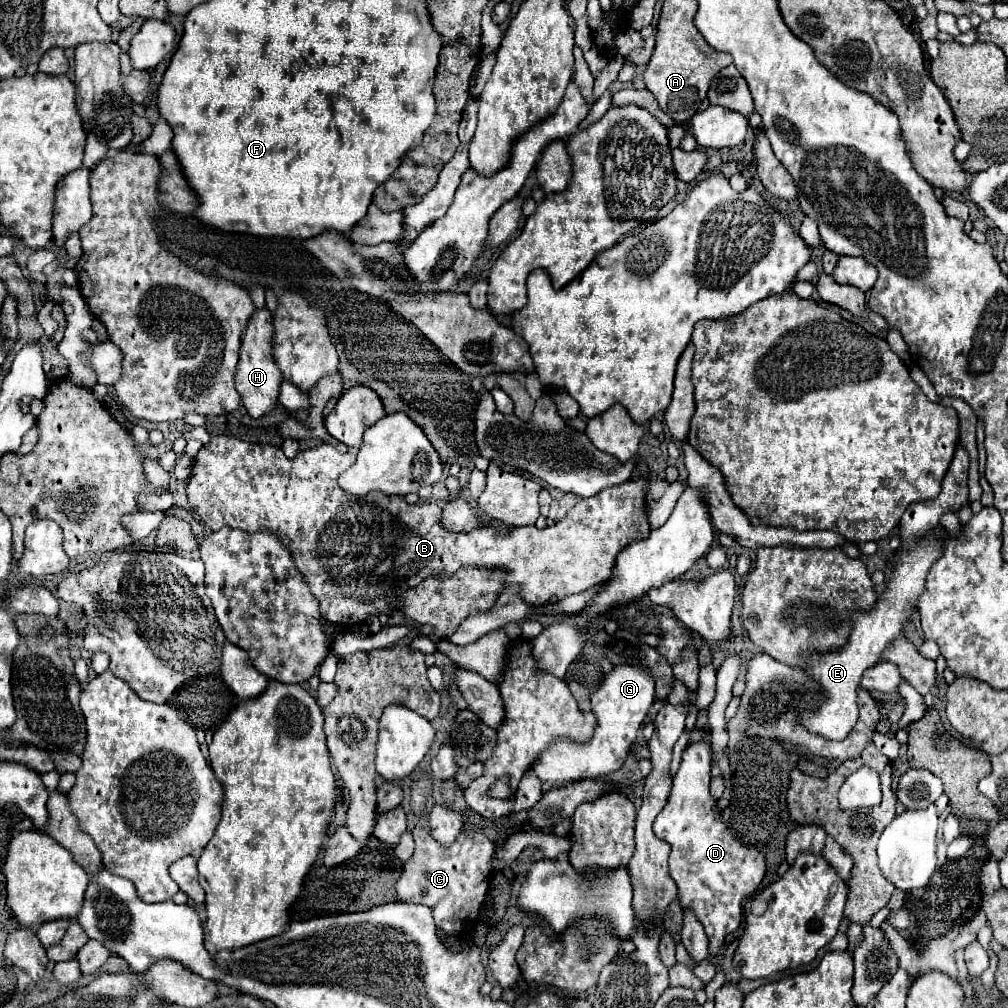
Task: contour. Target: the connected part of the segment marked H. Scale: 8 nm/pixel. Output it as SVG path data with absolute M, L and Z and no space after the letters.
M267 307L255 309L255 313L251 315L251 321L247 323L247 329L243 329L239 365L237 365L237 375L235 375L235 389L243 397L243 405L251 417L255 419L261 417L277 403L281 381L283 381L281 371L271 357L271 313Z

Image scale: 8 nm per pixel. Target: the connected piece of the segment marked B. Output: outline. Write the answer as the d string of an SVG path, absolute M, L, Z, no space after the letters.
M215 435L211 437L209 443L205 443L197 457L193 459L193 471L191 471L191 479L189 479L189 485L187 485L187 499L189 499L189 505L197 511L197 515L205 521L205 525L211 529L211 531L219 531L221 527L231 527L231 529L241 529L241 531L259 531L259 529L269 529L273 533L277 533L285 543L287 547L291 549L293 553L293 559L295 559L295 565L299 567L299 571L307 577L307 583L311 587L311 591L315 593L315 597L321 601L321 615L333 623L341 623L341 625L347 625L347 627L353 627L355 623L363 623L367 615L377 615L377 613L391 613L397 605L397 599L399 595L421 583L423 579L427 577L433 577L433 575L453 575L459 567L463 565L479 565L479 567L505 567L507 569L507 581L505 585L521 585L521 597L533 605L545 605L553 599L563 599L567 595L573 595L573 593L581 593L593 585L599 585L599 583L605 583L609 577L611 577L611 569L615 567L615 557L627 547L631 545L633 541L639 541L639 539L647 539L651 529L649 529L649 523L647 523L647 517L645 517L645 505L647 505L647 479L645 477L639 477L635 481L625 481L617 487L607 487L603 491L599 491L597 495L589 497L589 499L581 499L561 521L557 521L553 527L545 527L545 529L537 529L535 525L533 527L513 527L509 531L501 531L493 525L485 525L485 527L479 527L475 531L469 531L469 533L453 533L453 531L447 531L443 525L441 525L441 507L435 505L435 503L421 503L421 505L409 505L405 503L403 497L399 495L385 495L381 491L371 491L363 497L357 497L357 495L351 495L347 491L343 491L337 483L339 475L355 463L355 455L353 453L339 453L335 447L331 445L319 445L319 447L313 447L313 449L307 449L307 451L301 451L295 455L295 459L289 459L285 457L285 453L279 449L279 447L273 447L273 445L257 445L257 443L247 443L247 441L241 441L237 437L231 437L231 435Z

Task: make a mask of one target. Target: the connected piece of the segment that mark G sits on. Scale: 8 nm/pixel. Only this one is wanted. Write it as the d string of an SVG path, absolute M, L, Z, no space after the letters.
M615 665L601 683L599 691L593 693L591 705L593 713L597 715L597 729L589 745L571 745L563 739L557 739L549 745L549 749L543 751L543 755L531 765L535 775L549 785L563 785L569 781L581 781L591 779L597 775L613 773L617 771L627 753L629 745L635 741L637 731L643 723L643 717L649 713L651 705L655 701L655 679L645 669L633 667L633 665Z

